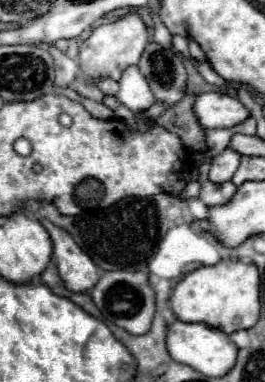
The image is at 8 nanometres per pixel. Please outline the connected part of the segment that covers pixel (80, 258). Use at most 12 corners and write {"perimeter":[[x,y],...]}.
{"perimeter":[[40,223],[52,237],[66,289],[92,291],[98,267],[64,229]]}

